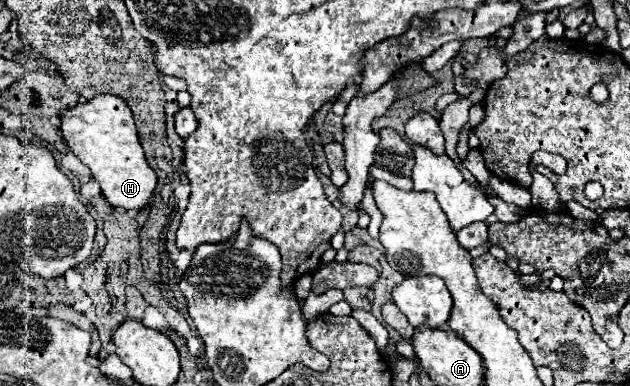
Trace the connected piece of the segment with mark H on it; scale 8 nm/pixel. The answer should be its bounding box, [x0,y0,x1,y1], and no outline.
[60,93,158,213]

